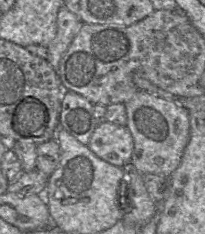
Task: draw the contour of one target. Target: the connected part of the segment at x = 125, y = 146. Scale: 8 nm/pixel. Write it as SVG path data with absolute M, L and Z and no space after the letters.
M105 122L98 124L88 143L100 159L122 168L131 168L134 140L126 126Z

